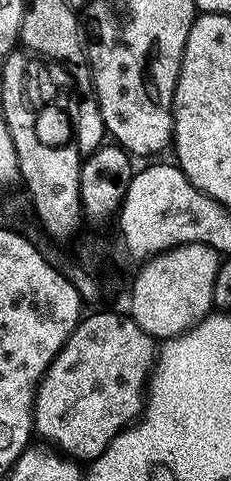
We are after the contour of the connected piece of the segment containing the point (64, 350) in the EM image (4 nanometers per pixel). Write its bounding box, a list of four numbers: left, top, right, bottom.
[33,311,155,463]

